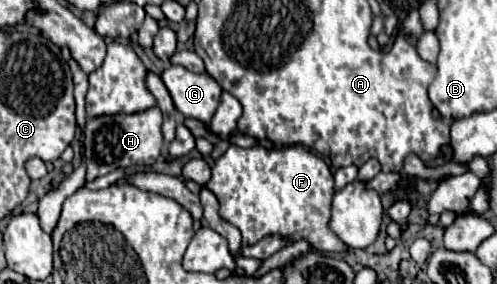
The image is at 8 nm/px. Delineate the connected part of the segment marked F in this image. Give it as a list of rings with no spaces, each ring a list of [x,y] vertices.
[[[296,144],[278,150],[266,150],[262,146],[240,148],[230,146],[212,166],[212,178],[206,188],[220,202],[220,216],[234,224],[242,232],[242,246],[254,244],[264,236],[278,234],[288,242],[306,240],[314,244],[316,252],[348,252],[350,248],[330,230],[330,200],[334,196],[334,176],[324,158],[310,152],[308,148]]]

